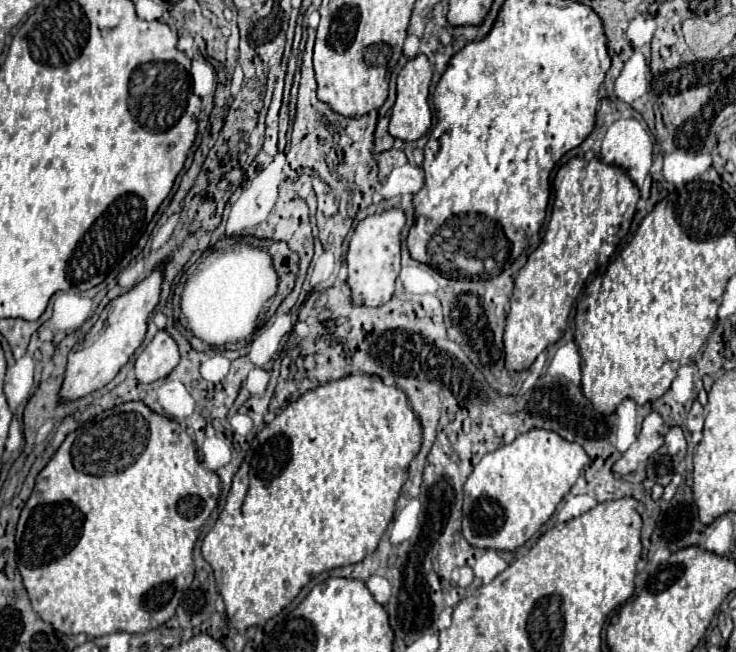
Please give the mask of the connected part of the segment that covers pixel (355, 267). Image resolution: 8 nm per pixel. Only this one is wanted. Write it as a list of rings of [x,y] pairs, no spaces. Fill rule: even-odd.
[[[389,209],[383,213],[375,213],[365,217],[357,227],[349,241],[347,249],[347,267],[349,267],[349,287],[353,305],[385,305],[393,291],[395,279],[399,275],[401,261],[401,231],[405,227],[405,213],[401,209]]]

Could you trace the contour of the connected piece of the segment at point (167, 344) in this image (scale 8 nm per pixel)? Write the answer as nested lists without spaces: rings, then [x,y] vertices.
[[[157,331],[151,343],[139,353],[135,361],[135,377],[139,383],[153,383],[165,379],[179,363],[179,349],[173,337]]]

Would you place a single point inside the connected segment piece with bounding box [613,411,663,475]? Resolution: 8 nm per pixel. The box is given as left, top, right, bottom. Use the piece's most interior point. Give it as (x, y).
(650, 437)

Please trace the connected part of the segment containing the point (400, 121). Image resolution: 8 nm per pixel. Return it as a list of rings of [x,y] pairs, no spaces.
[[[419,53],[415,59],[409,59],[407,65],[401,69],[397,77],[397,101],[391,109],[391,121],[389,121],[389,133],[393,137],[399,137],[403,141],[417,141],[429,131],[433,119],[429,109],[431,75],[433,75],[433,67],[423,53]]]

